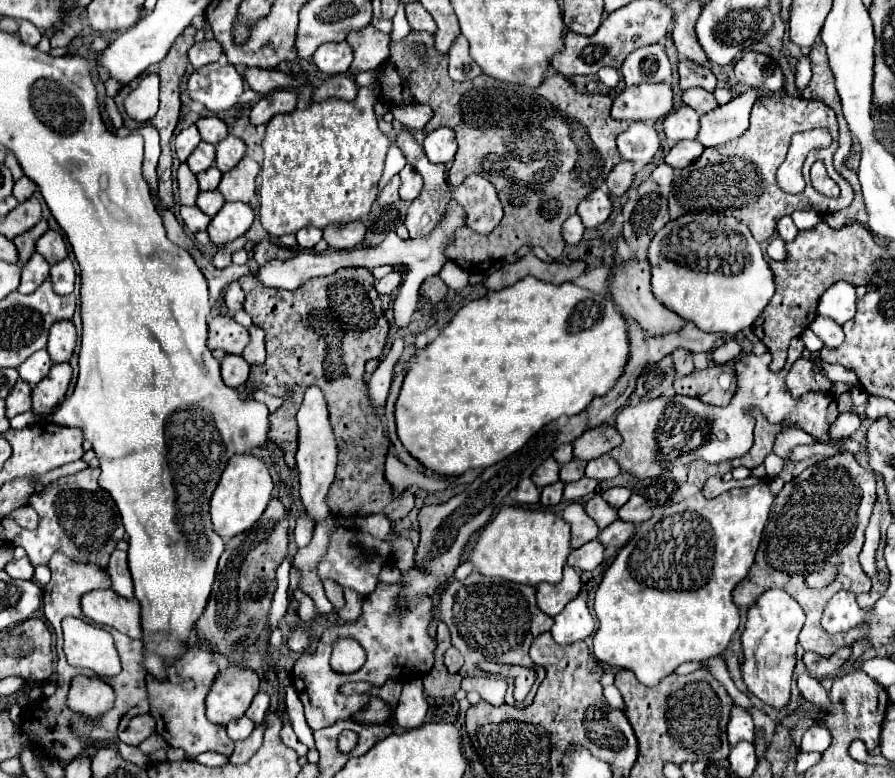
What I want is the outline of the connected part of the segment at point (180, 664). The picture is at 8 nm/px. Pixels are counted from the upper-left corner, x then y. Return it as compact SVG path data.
M192 646L174 664L166 668L164 680L146 674L150 716L156 720L156 732L168 742L168 746L182 748L188 760L194 760L198 754L208 750L224 752L224 756L230 756L234 752L234 742L228 738L226 728L220 724L212 724L204 716L204 698L210 690L216 670L218 670L218 654L202 646Z

